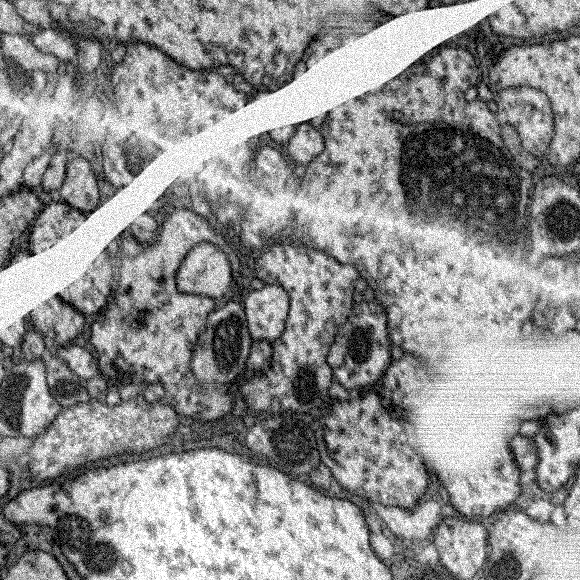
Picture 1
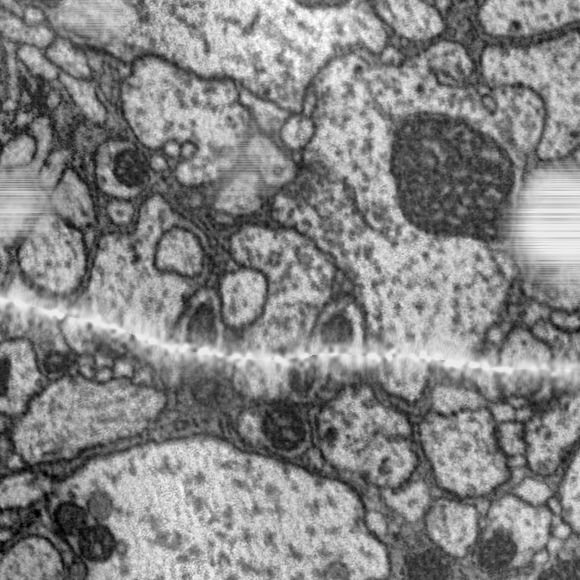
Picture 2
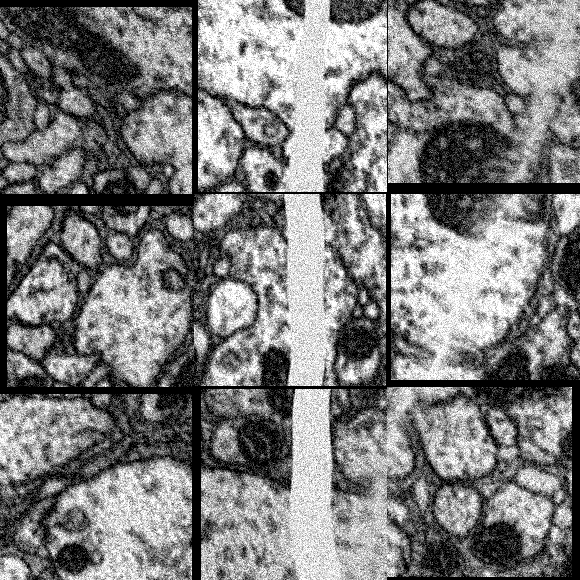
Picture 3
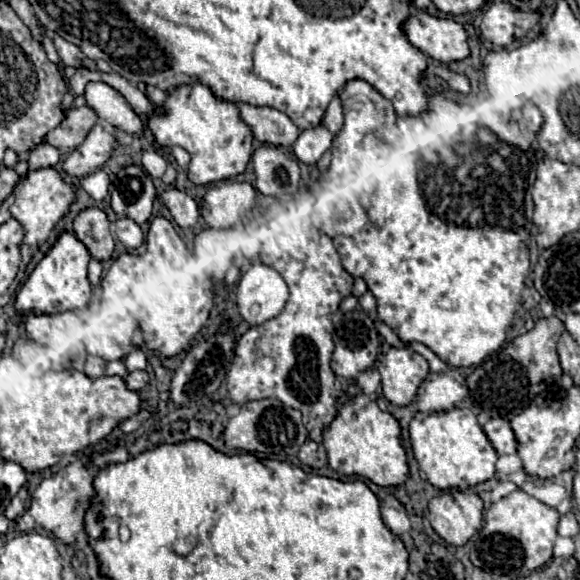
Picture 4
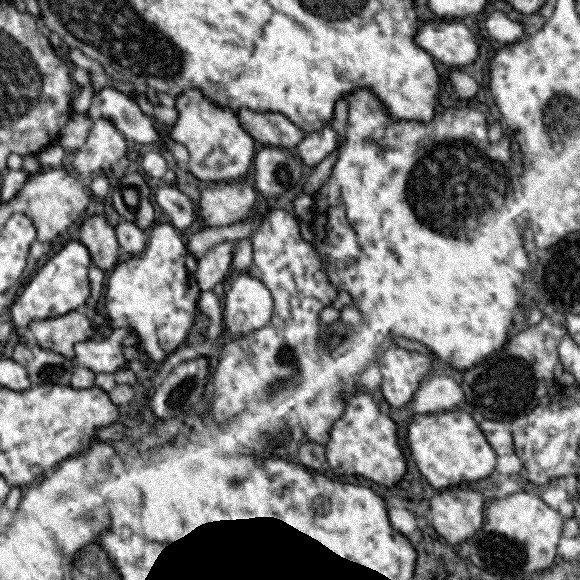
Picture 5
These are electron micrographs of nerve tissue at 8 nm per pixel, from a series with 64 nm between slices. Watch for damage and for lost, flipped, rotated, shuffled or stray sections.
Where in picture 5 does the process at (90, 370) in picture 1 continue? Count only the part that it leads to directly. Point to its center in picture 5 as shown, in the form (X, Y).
(103, 357)

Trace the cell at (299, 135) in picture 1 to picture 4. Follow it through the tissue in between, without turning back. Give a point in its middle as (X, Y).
(309, 147)

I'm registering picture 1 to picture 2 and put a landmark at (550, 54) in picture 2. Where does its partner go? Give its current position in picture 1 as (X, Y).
(553, 55)

